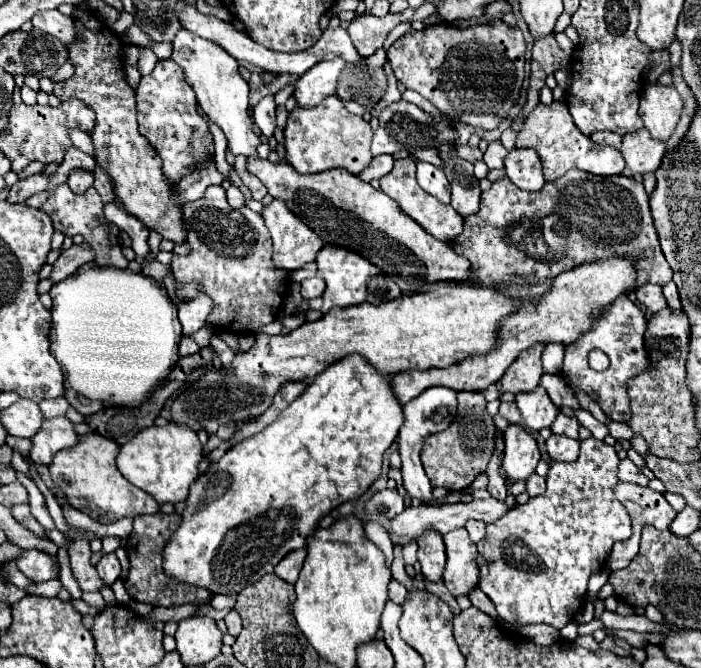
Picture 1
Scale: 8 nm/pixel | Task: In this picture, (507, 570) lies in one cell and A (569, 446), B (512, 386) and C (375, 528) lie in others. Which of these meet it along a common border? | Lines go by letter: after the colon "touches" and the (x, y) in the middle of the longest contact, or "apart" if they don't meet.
A: touches (570, 461)
B: apart
C: apart

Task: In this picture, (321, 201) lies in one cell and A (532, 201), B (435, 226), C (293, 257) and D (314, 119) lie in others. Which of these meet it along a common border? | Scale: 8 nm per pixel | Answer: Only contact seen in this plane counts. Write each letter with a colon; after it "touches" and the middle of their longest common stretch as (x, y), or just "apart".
A: touches (460, 254)
B: touches (413, 219)
C: touches (300, 219)
D: touches (320, 171)

